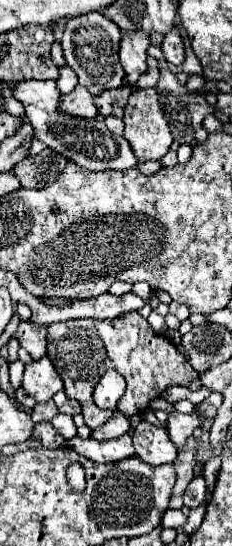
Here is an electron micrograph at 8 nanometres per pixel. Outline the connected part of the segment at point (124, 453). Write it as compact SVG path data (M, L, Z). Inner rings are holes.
M123 435L119 439L111 439L111 441L95 441L95 439L79 439L73 437L67 441L69 449L77 451L79 455L97 461L97 463L117 463L123 459L129 459L135 455L133 443L129 435Z

